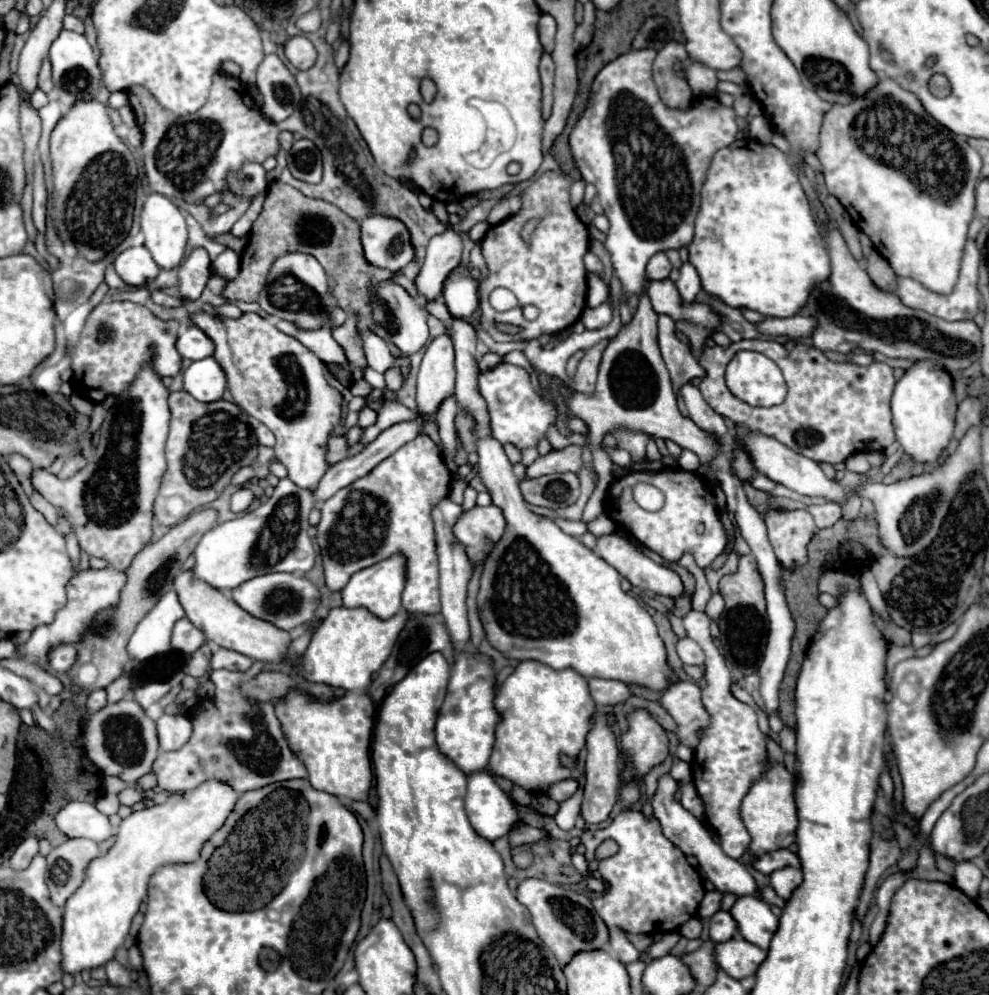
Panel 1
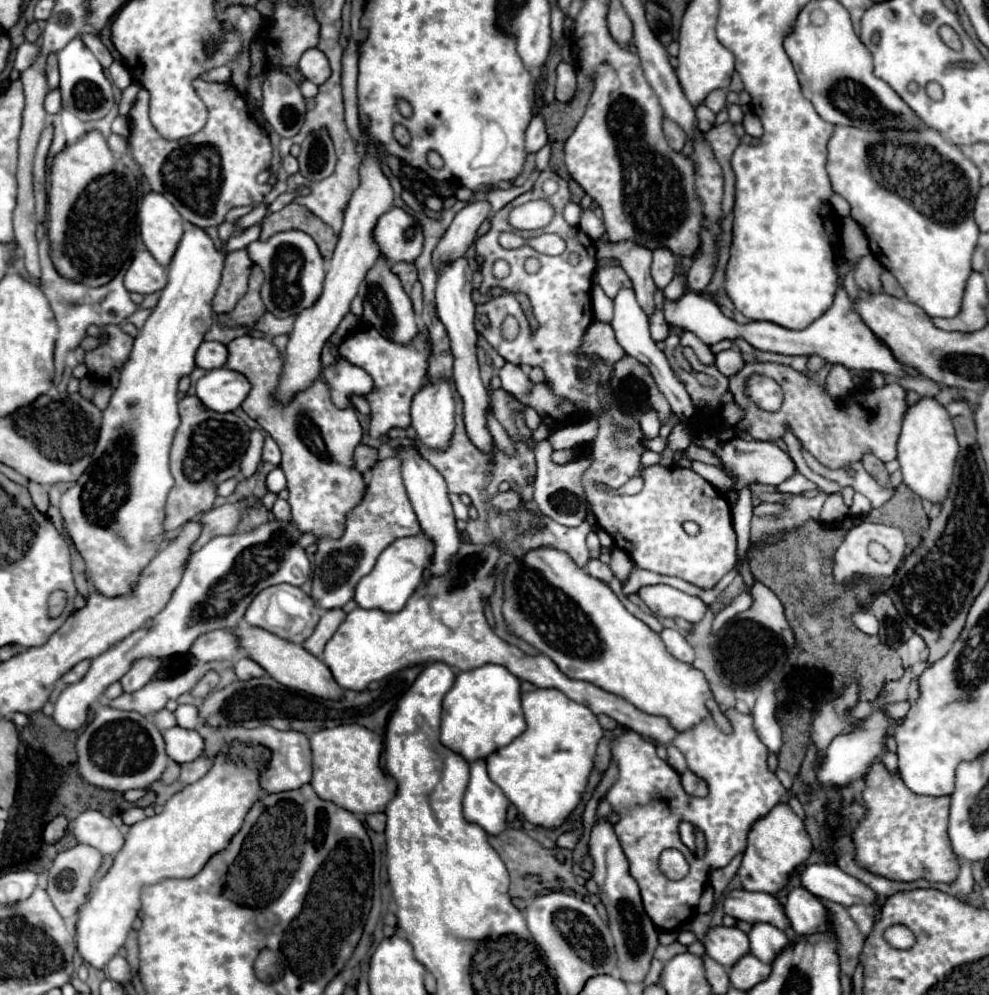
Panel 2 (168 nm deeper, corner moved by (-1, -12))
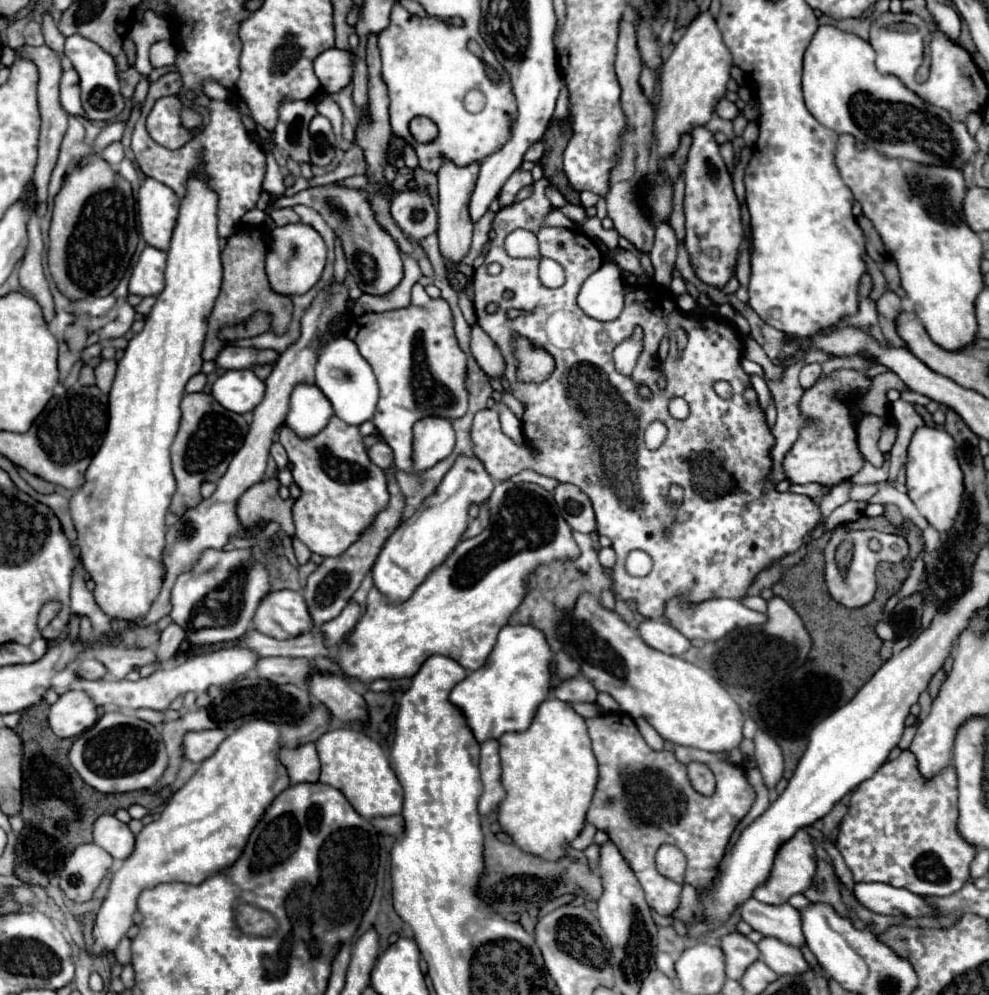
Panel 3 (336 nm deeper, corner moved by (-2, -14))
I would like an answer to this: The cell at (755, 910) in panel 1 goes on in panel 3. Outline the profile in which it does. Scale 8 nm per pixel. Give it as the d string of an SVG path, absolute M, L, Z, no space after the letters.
M764 937L758 943L758 949L760 959L778 975L802 975L802 971L810 971L810 965L806 963L802 951L778 939Z

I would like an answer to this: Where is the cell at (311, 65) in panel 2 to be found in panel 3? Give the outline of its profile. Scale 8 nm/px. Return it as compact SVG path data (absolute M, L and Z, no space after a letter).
M328 49L314 61L314 73L326 93L338 93L352 81L354 75L354 53L342 49Z

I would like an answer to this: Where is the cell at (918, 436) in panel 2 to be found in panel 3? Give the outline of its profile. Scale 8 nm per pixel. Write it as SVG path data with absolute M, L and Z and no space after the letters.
M926 425L916 429L908 447L906 487L920 515L926 517L926 521L938 533L948 533L950 527L954 525L954 519L958 519L958 507L962 507L964 483L962 483L962 469L956 459L954 439L946 431L932 429Z

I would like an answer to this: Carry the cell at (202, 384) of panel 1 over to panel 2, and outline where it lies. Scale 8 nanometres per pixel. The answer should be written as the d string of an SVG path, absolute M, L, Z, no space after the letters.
M225 367L211 369L197 381L197 397L207 409L217 413L229 413L237 409L247 397L249 389L251 385L241 373Z

